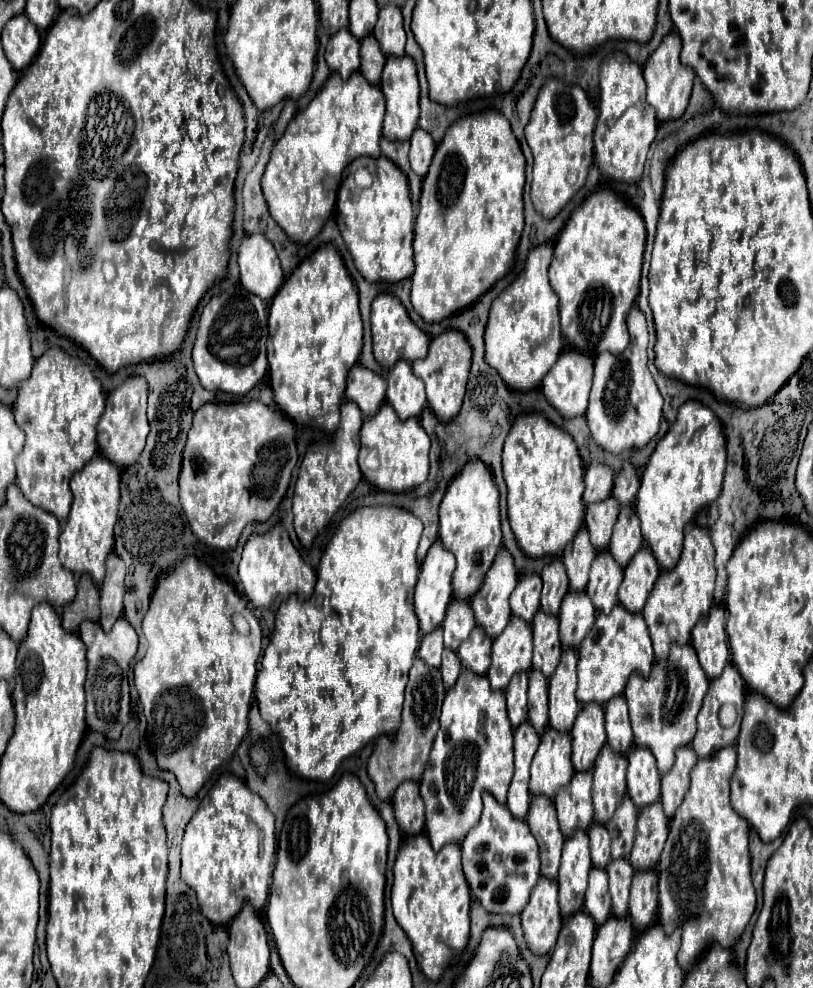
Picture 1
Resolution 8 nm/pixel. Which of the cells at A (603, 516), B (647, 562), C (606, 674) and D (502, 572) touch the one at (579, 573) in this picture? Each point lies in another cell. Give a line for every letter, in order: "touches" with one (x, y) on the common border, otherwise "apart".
A: touches (589, 538)
B: apart
C: apart
D: apart

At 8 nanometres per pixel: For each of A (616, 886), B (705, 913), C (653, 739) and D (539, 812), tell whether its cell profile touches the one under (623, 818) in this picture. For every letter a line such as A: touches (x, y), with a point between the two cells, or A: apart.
A: touches (620, 857)
B: apart
C: apart
D: apart

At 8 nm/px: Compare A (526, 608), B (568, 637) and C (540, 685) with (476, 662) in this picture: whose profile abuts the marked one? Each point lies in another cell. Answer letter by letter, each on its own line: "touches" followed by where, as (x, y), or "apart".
A: apart
B: apart
C: apart

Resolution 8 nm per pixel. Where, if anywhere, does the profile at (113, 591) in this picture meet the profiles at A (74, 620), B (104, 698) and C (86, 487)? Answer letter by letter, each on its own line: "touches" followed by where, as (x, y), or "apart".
A: touches (98, 603)
B: touches (111, 626)
C: touches (104, 568)

